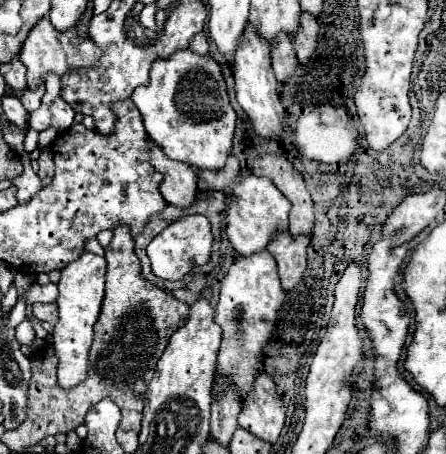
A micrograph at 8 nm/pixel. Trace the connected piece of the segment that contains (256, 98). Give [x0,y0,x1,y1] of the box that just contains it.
[232,22,284,136]

